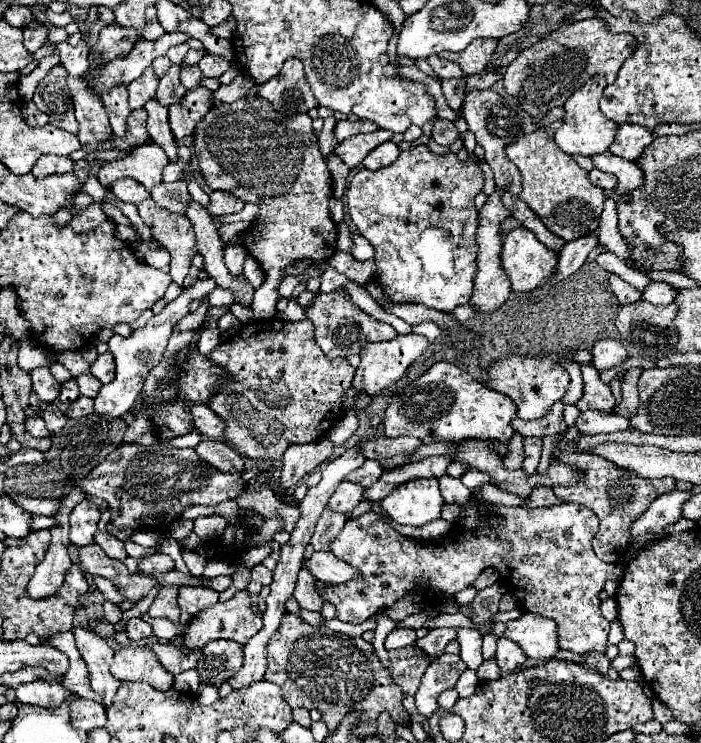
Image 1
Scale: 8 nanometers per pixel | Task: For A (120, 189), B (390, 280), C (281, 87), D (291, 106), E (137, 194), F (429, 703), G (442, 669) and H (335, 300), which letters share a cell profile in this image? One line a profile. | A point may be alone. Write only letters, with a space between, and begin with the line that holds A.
A E
B
C D
F G
H

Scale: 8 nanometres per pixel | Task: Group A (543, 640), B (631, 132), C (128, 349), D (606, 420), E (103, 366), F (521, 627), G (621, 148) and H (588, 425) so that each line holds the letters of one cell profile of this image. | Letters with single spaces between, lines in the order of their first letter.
A F
B G
C
D H
E

